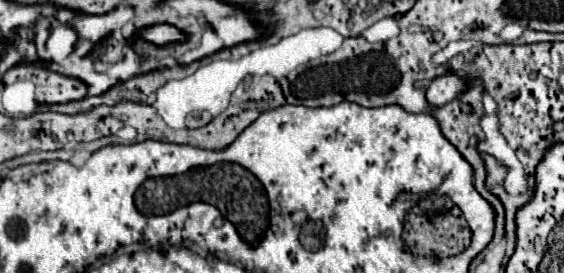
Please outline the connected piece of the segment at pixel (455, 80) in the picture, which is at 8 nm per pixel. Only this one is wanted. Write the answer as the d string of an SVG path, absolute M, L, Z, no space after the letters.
M450 72L446 76L432 80L426 88L426 100L431 106L440 108L448 104L450 100L454 100L464 88L466 88L466 84L454 72Z

